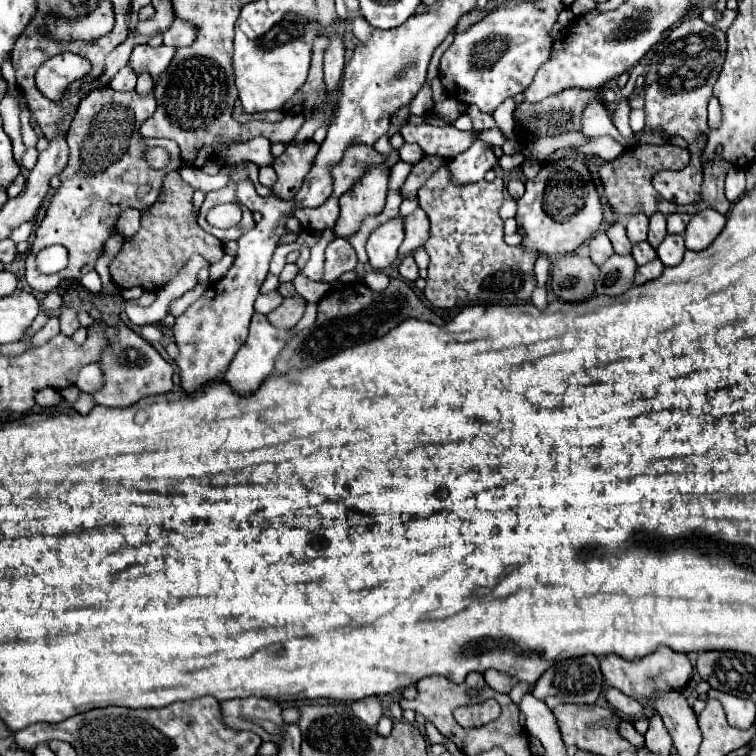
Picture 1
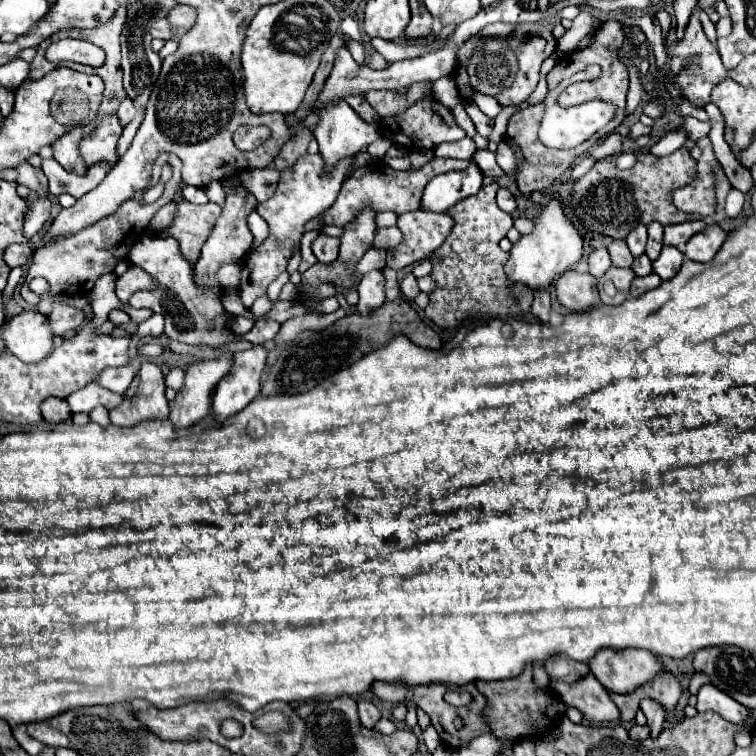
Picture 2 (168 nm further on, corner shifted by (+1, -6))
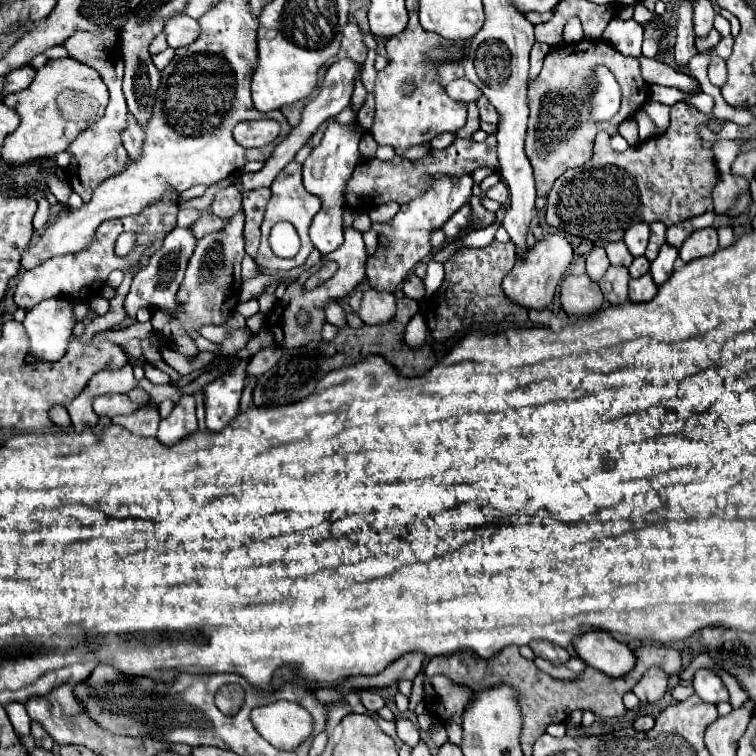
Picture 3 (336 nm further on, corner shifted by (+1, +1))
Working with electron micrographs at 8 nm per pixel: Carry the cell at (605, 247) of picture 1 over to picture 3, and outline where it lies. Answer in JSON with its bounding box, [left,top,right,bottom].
[586,247,610,281]

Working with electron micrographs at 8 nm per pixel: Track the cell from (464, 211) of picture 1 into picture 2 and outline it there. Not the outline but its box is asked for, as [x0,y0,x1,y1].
[426,182,532,328]

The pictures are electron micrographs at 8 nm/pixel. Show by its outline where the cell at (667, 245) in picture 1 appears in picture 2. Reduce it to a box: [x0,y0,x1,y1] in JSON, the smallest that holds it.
[652,246,684,280]

